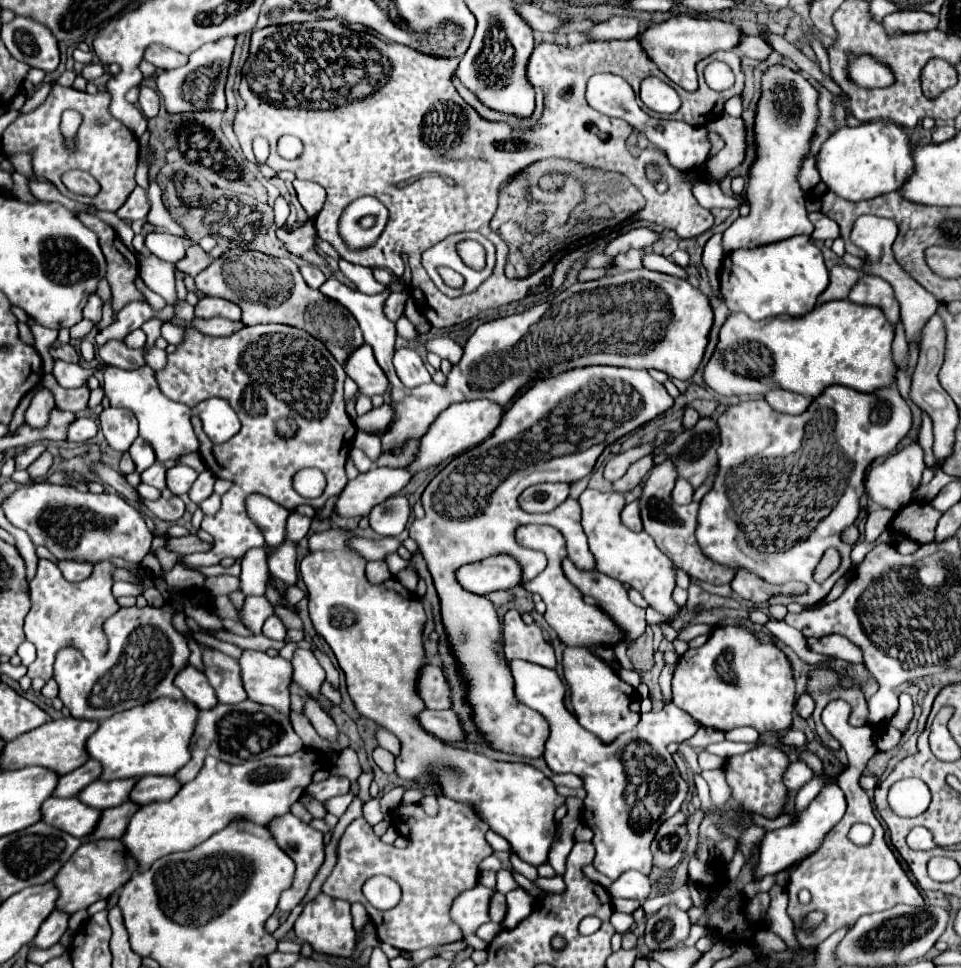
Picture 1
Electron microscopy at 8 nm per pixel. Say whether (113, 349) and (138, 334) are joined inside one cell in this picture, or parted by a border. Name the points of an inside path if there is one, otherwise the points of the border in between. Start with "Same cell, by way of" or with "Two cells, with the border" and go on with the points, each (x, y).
Two cells, with the border (124, 341), (127, 347), (133, 350), (140, 350), (145, 348)

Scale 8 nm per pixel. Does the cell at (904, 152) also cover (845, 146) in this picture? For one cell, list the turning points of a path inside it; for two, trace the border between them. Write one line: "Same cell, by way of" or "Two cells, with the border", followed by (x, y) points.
Same cell, by way of (872, 154)

